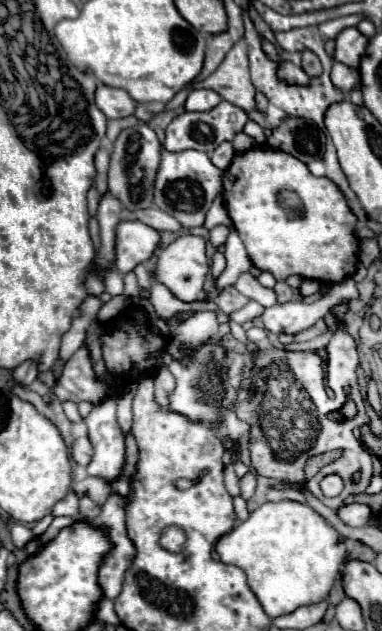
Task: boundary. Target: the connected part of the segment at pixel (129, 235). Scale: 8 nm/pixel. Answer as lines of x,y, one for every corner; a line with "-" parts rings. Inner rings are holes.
122,221
116,229
116,269
124,275
132,271
138,263
144,263
156,249
158,241
160,241
160,233
156,229
146,227
144,223
138,221

